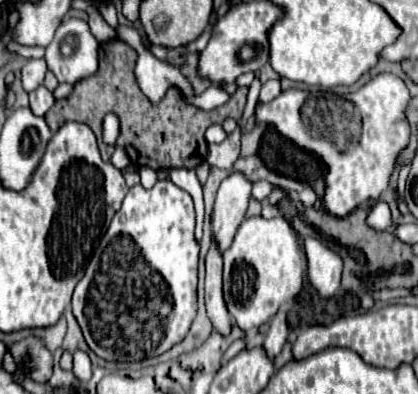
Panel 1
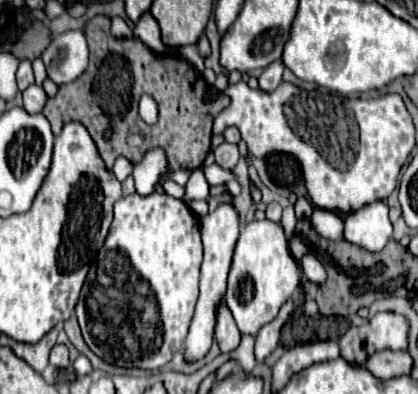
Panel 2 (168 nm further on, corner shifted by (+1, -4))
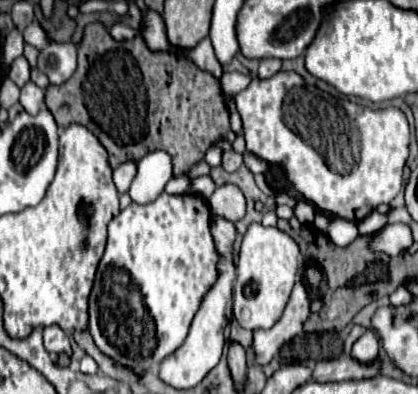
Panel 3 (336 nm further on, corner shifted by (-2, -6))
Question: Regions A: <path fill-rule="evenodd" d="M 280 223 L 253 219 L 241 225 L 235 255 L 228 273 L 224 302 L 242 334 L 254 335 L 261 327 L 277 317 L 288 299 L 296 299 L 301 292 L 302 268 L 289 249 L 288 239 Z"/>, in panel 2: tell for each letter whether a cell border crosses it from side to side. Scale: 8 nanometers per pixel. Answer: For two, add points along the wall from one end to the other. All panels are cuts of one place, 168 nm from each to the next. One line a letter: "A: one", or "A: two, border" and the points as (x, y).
A: one

